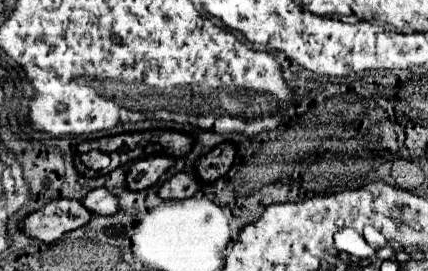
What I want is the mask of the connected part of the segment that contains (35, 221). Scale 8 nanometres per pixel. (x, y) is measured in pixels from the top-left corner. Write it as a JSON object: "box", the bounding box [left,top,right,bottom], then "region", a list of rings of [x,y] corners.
{"box":[19,200,91,244],"region":[[[53,200],[41,210],[31,212],[19,222],[19,230],[39,242],[51,244],[61,238],[61,234],[85,226],[91,212],[79,200]]]}

